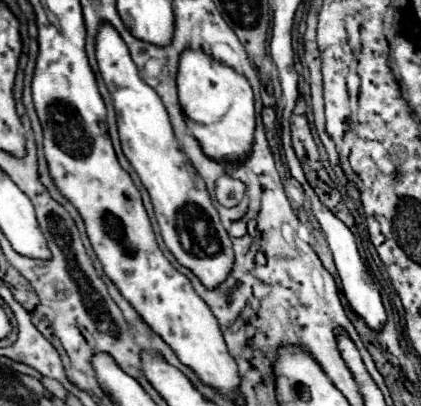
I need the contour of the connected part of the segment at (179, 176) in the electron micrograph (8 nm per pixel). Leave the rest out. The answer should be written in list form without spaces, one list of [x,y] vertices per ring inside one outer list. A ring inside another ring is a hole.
[[[108,21],[100,23],[96,35],[96,59],[116,109],[122,151],[152,199],[166,247],[174,253],[178,263],[196,273],[208,289],[216,287],[228,277],[228,271],[232,271],[234,253],[230,237],[220,223],[204,179],[178,147],[162,99],[150,85],[142,81],[138,67],[130,59],[124,39]]]

